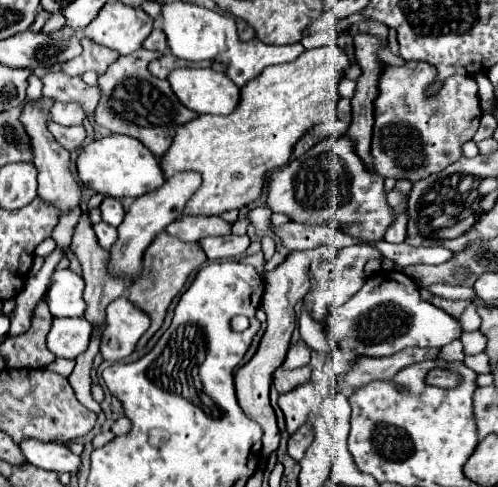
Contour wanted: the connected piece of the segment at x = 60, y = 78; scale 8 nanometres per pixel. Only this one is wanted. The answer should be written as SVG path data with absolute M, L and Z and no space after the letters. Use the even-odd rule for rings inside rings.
M49 72L43 76L43 96L59 102L81 102L89 114L101 100L99 86L87 86L79 76L67 76L63 72Z

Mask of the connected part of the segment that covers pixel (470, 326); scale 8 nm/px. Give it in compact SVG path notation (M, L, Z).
M469 304L469 306L465 308L465 314L461 314L461 326L465 326L465 332L479 330L481 318L479 318L479 314L477 314L475 304Z

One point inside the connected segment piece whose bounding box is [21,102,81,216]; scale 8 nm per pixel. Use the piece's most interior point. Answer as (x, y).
(58, 186)

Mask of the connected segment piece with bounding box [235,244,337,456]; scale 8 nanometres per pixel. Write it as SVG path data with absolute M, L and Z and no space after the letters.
M327 244L311 248L311 250L289 252L289 256L275 270L265 274L265 294L263 294L261 310L267 314L267 330L261 338L261 344L259 344L255 356L235 372L235 396L237 396L241 410L247 414L247 418L251 418L253 422L257 422L263 428L263 438L261 438L263 456L269 456L279 446L279 428L277 428L275 412L269 404L269 386L271 386L271 374L283 364L285 354L289 350L291 334L295 328L293 306L311 290L311 278L309 278L311 266L323 264L323 262L333 262L335 254L337 254L335 248L331 248Z

